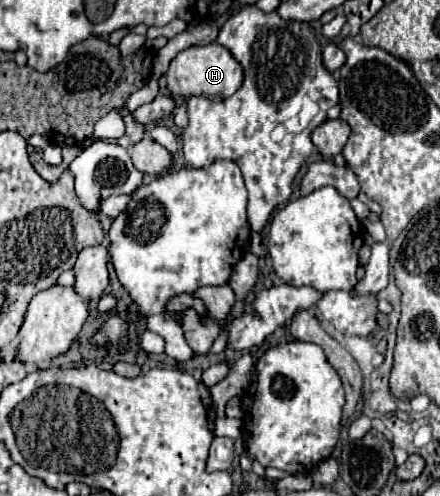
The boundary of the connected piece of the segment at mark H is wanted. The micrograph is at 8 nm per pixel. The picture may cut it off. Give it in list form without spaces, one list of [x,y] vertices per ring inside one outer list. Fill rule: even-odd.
[[[209,43],[205,47],[189,47],[185,51],[179,51],[177,57],[171,61],[167,71],[167,87],[173,97],[229,97],[233,95],[243,83],[243,67],[241,63],[231,55],[229,49],[225,49],[219,43]]]

